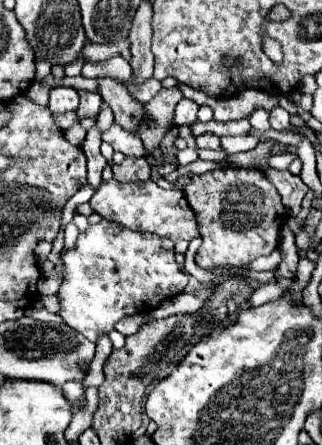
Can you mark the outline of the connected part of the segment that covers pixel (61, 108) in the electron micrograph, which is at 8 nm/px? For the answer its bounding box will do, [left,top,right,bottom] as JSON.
[50,88,78,114]

